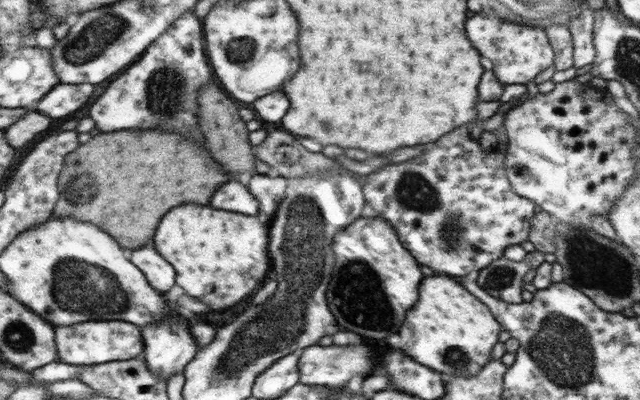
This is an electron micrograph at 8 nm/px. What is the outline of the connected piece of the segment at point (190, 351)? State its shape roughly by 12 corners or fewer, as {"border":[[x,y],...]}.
{"border":[[188,317],[146,326],[144,359],[163,379],[200,350]]}

